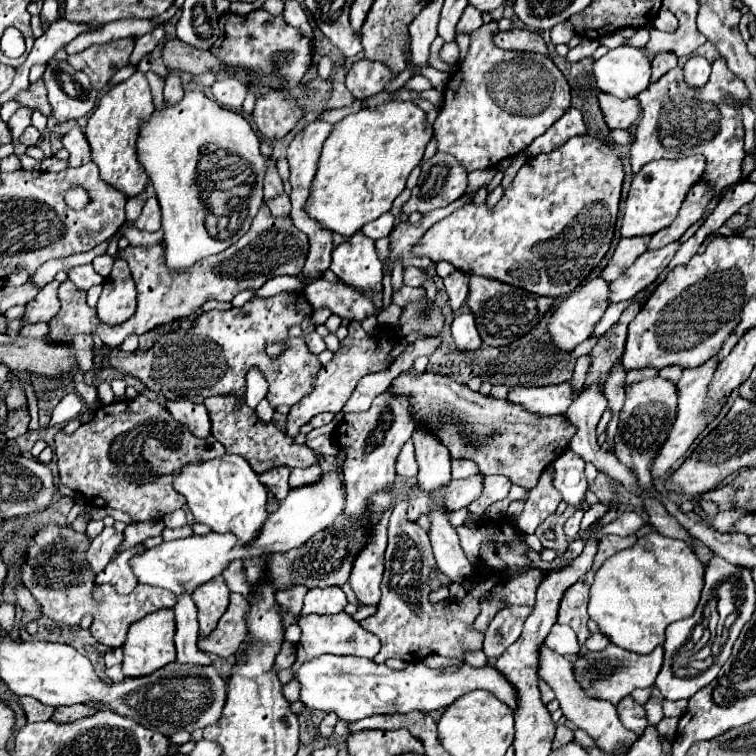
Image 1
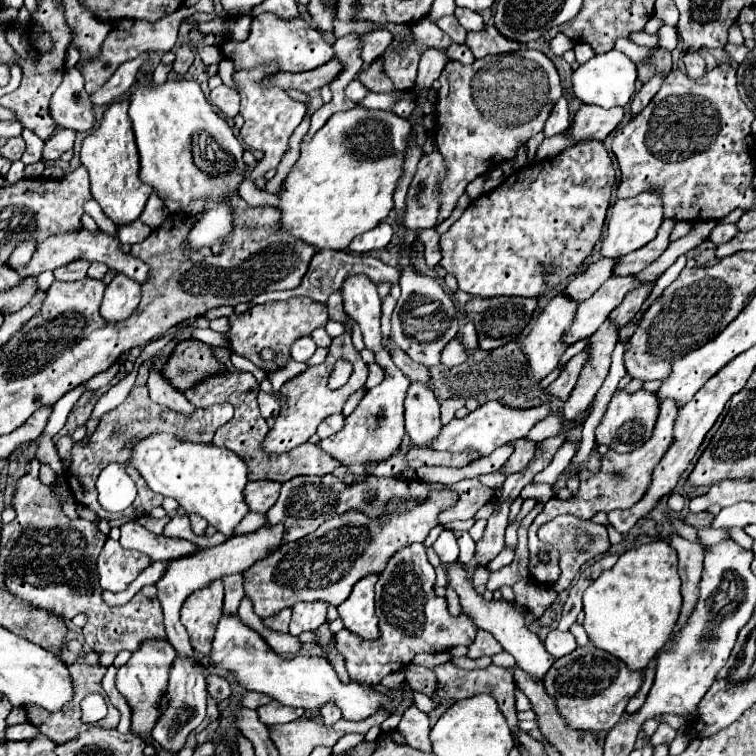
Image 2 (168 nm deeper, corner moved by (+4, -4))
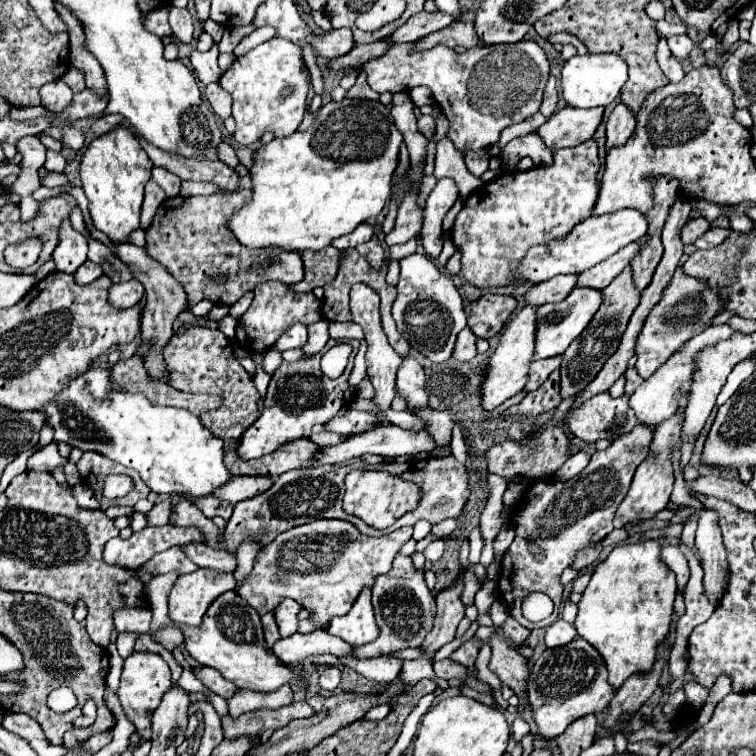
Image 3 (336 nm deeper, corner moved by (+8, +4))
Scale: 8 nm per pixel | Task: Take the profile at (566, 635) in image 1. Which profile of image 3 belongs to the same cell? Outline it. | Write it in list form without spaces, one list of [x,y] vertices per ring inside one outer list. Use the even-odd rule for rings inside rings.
[[[557,620],[555,624],[551,624],[545,632],[545,644],[547,648],[557,648],[557,646],[565,646],[569,642],[573,642],[577,638],[577,630],[573,624],[567,624],[565,620]]]

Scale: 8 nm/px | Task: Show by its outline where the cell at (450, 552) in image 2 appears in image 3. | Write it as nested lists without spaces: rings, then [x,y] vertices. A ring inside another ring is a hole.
[[[435,540],[425,548],[425,556],[427,556],[427,560],[437,562],[443,556],[443,550],[445,550],[445,544],[441,540]]]

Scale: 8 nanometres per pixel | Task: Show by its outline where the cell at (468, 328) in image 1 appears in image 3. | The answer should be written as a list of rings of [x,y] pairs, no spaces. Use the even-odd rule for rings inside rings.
[[[463,328],[463,330],[459,332],[459,336],[457,336],[453,356],[455,356],[457,360],[461,360],[461,362],[471,360],[471,358],[477,354],[477,350],[475,350],[475,340],[477,340],[477,336],[475,336],[469,328]]]

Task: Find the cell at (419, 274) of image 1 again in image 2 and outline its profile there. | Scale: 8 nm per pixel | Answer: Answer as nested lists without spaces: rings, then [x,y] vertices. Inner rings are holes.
[[[317,250],[311,264],[309,264],[309,270],[303,278],[303,284],[299,284],[297,288],[293,290],[283,290],[283,292],[263,292],[259,296],[255,296],[251,302],[249,302],[249,308],[257,306],[257,304],[263,304],[263,302],[273,302],[273,300],[287,300],[287,298],[295,298],[295,296],[309,296],[321,304],[327,302],[329,294],[339,290],[341,284],[349,278],[349,276],[355,276],[355,274],[365,274],[369,276],[375,284],[383,284],[383,282],[393,282],[397,284],[399,280],[399,270],[395,266],[389,266],[389,264],[383,264],[379,258],[373,258],[373,256],[361,256],[361,254],[351,254],[347,250],[339,250],[339,252],[333,252],[333,250]]]

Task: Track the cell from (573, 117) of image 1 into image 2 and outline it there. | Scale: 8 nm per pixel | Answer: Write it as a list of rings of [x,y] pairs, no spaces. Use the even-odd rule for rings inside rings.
[[[561,96],[561,98],[557,100],[557,104],[553,106],[551,116],[547,118],[543,132],[545,132],[545,136],[549,138],[549,136],[555,136],[555,134],[565,132],[567,128],[569,128],[569,110],[567,110],[567,100]]]

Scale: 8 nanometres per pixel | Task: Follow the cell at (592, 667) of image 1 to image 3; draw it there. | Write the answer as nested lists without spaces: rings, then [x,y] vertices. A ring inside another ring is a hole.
[[[575,638],[561,648],[547,648],[533,664],[529,676],[529,706],[537,722],[539,734],[545,740],[559,736],[569,724],[573,724],[581,716],[607,710],[615,694],[617,688],[607,682],[607,666],[603,656],[583,638]]]

